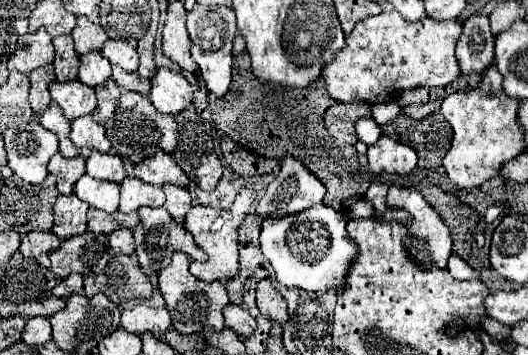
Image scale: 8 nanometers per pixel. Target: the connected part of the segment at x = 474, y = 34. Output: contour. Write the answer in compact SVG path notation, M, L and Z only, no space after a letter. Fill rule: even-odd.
M476 17L474 25L462 27L462 37L456 45L456 57L462 73L482 73L494 59L494 35L488 17Z

